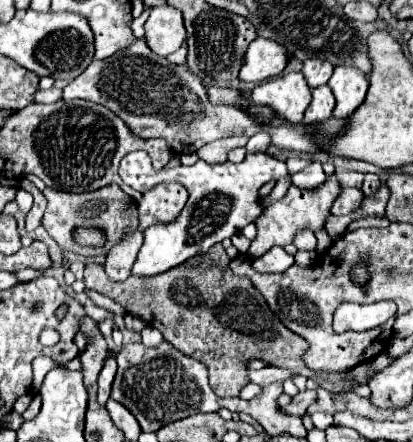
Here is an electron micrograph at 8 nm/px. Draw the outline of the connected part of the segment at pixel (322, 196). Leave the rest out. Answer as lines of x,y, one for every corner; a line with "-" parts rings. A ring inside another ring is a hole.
335,176
327,178
323,188
317,188
315,192
301,192
299,188
289,186
287,194
281,200
273,202
269,208
265,208
263,214
255,220
255,224
257,224
257,238
251,242
251,248
247,250
247,254
251,258
259,258
267,250
271,250
273,246
287,246
287,244
291,244
293,238
301,230
311,230
311,232
325,230
325,222
331,216
331,206
337,200
339,194
341,194
341,186
339,186

